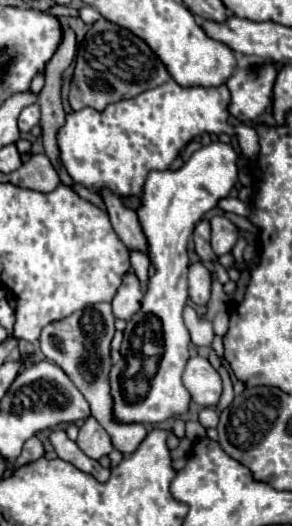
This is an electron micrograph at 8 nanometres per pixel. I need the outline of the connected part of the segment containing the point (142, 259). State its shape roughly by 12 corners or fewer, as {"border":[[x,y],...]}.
{"border":[[131,252],[131,266],[141,282],[141,290],[149,284],[149,266],[147,256],[141,252]]}

